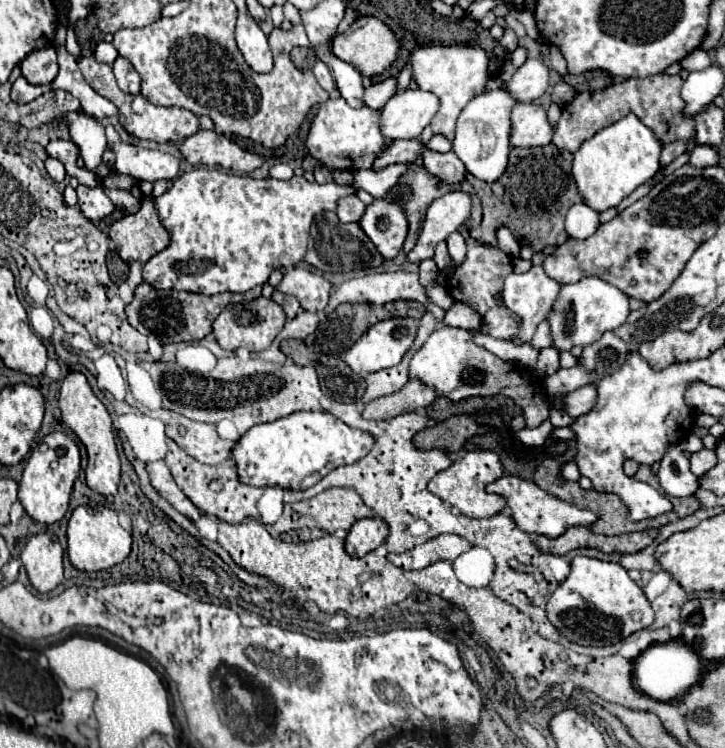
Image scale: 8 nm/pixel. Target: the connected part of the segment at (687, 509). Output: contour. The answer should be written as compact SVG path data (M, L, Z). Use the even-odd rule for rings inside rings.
M691 495L691 497L681 497L681 499L679 499L679 497L671 497L669 501L673 503L673 515L679 517L679 519L695 513L695 511L701 507L701 503L697 501L695 495Z

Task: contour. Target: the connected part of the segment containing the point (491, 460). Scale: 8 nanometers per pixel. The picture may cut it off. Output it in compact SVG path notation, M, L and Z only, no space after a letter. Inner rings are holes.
M467 451L465 457L461 457L459 461L453 461L447 469L439 471L427 485L427 489L437 495L441 501L447 501L451 507L459 509L463 515L467 517L493 517L497 513L501 513L501 509L505 507L503 497L499 495L491 495L485 491L485 485L499 479L503 475L503 467L499 461L499 455L495 451Z

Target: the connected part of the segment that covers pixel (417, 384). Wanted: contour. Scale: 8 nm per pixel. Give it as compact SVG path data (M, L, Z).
M413 377L407 381L407 385L403 385L403 389L399 389L399 393L391 393L367 403L361 415L365 419L391 419L401 413L411 413L419 407L427 407L435 397L437 393L431 387Z

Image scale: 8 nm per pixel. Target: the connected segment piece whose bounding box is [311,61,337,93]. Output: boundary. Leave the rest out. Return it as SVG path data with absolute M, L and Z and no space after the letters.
M317 61L315 65L313 65L313 75L315 75L315 79L319 81L319 85L325 89L325 91L333 91L337 85L335 85L335 79L331 77L331 73L329 73L329 69L327 69L327 65L323 65L321 61Z

